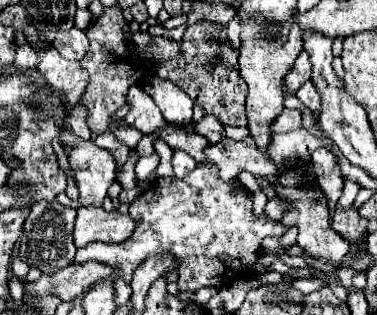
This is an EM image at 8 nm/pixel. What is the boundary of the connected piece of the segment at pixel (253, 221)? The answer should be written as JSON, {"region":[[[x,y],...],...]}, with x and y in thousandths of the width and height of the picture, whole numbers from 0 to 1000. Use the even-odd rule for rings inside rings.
{"region":[[[523,524],[491,568],[416,568],[390,606],[379,606],[347,651],[342,683],[363,708],[353,746],[326,771],[236,771],[231,784],[204,790],[204,816],[194,835],[231,835],[257,829],[300,854],[305,879],[347,898],[358,848],[369,848],[395,810],[406,803],[454,803],[469,829],[469,917],[475,924],[528,924],[533,911],[592,911],[623,879],[655,879],[671,867],[671,829],[682,816],[687,778],[703,752],[751,746],[761,727],[745,708],[729,708],[708,689],[671,683],[671,638],[645,625],[639,613],[618,613],[618,581],[639,587],[629,568],[586,575],[576,562],[570,530],[560,524]]]}

